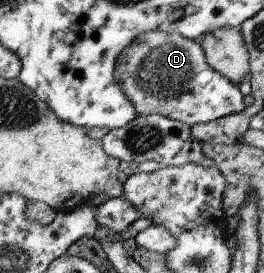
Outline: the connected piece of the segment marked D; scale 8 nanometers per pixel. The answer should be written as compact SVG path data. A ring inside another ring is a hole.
M178 30L144 32L130 46L126 46L117 57L116 68L114 68L116 82L124 90L128 102L132 102L137 115L159 114L192 127L242 112L245 108L239 85L230 82L220 72L216 72L208 64L201 44L196 40L184 38Z

